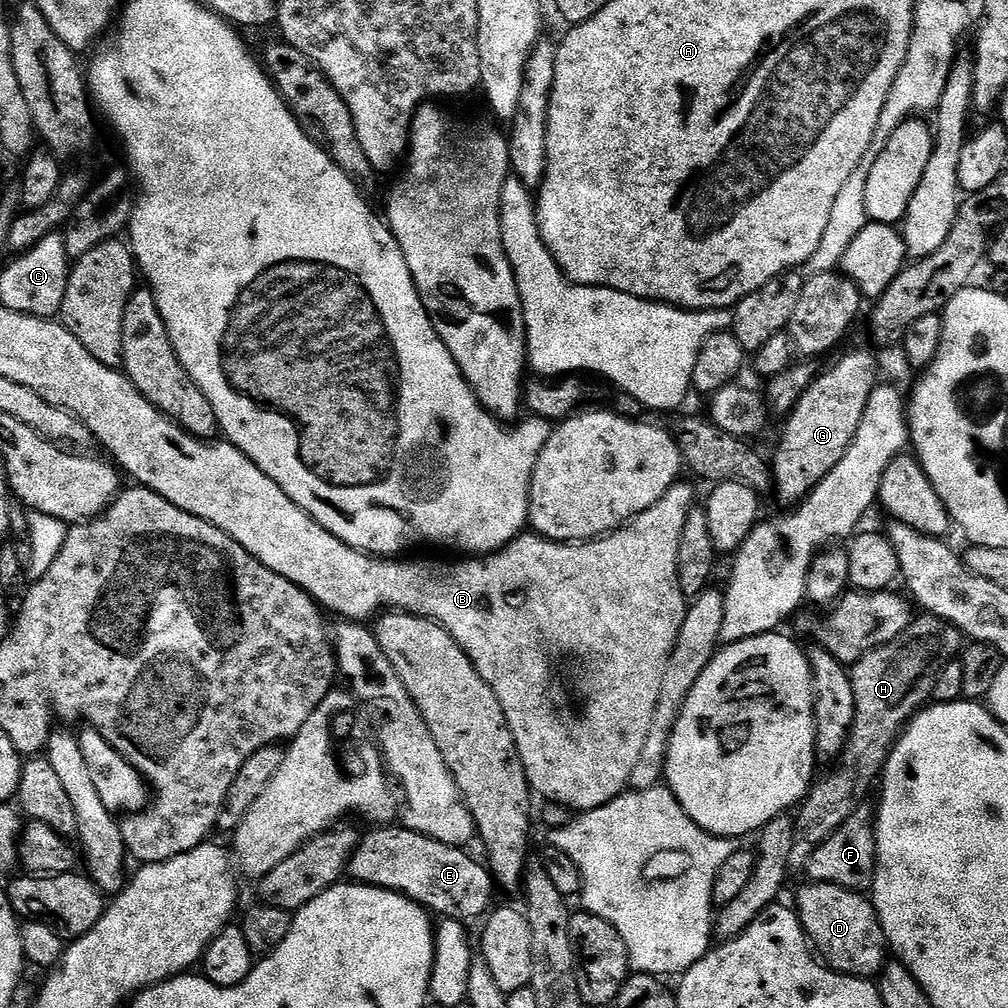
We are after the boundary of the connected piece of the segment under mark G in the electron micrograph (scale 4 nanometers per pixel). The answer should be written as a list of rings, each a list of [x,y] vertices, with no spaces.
[[[856,348],[853,352],[845,354],[841,360],[836,360],[824,373],[817,375],[812,384],[804,392],[802,398],[796,403],[795,408],[787,413],[788,425],[780,436],[780,445],[776,453],[770,457],[774,492],[780,495],[784,506],[795,506],[814,491],[818,485],[842,462],[846,450],[850,450],[850,442],[854,442],[854,434],[858,434],[858,426],[862,426],[862,418],[866,410],[866,402],[870,402],[870,394],[881,379],[880,372],[876,369],[876,356],[864,348]]]

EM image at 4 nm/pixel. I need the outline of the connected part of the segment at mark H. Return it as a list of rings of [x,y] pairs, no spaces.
[[[920,614],[913,619],[911,626],[904,633],[898,638],[894,638],[894,642],[886,642],[886,646],[870,650],[870,654],[863,656],[857,664],[851,665],[850,675],[854,686],[856,717],[852,733],[848,736],[848,743],[845,744],[842,753],[844,765],[837,772],[830,773],[825,780],[817,779],[799,805],[794,816],[796,844],[790,850],[789,869],[807,869],[810,854],[814,854],[814,850],[818,850],[818,846],[822,846],[822,842],[826,842],[826,838],[833,836],[847,822],[850,814],[857,812],[867,801],[864,799],[867,798],[868,791],[871,788],[873,791],[874,785],[879,781],[884,764],[888,761],[888,755],[896,745],[900,733],[907,728],[908,721],[932,700],[934,682],[938,682],[938,674],[942,674],[944,667],[961,655],[965,644],[964,633],[960,632],[955,625],[938,616]]]

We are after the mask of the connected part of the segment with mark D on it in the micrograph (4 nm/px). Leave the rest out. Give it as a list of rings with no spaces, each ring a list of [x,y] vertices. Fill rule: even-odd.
[[[808,882],[805,885],[794,901],[796,915],[800,917],[804,932],[815,951],[826,961],[827,967],[846,976],[879,977],[885,964],[889,963],[890,949],[871,899],[833,884]]]

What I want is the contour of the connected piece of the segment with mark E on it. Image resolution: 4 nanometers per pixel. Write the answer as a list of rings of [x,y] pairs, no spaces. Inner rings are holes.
[[[376,826],[368,831],[372,832],[365,831],[361,835],[360,844],[354,850],[352,861],[348,864],[347,875],[355,883],[401,892],[428,909],[429,913],[445,920],[479,921],[493,907],[492,899],[495,898],[496,892],[498,893],[498,885],[492,873],[488,871],[487,863],[480,861],[479,864],[468,850],[446,846],[446,842],[434,842],[434,838],[426,838],[426,834],[418,834],[403,826]]]

